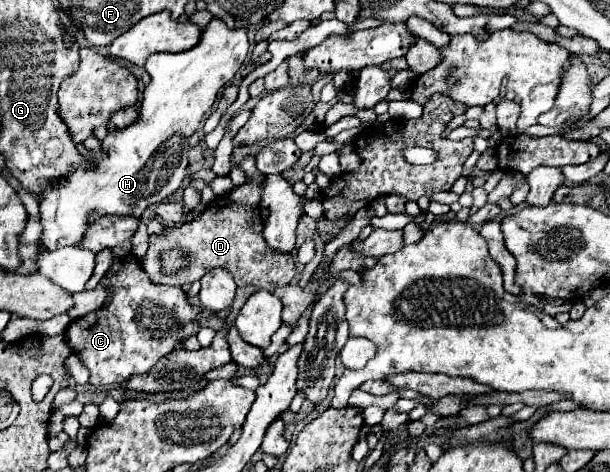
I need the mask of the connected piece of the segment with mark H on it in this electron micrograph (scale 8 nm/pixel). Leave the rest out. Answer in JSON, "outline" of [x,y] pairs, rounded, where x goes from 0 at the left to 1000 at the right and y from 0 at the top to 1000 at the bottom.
{"outline":[[[348,40],[331,70],[325,100],[302,112],[256,112],[236,133],[246,176],[233,197],[226,252],[190,278],[177,278],[167,294],[167,333],[141,328],[148,358],[125,354],[115,375],[66,405],[66,472],[69,498],[59,515],[33,519],[33,561],[26,578],[52,583],[62,574],[62,540],[108,519],[128,519],[141,485],[164,456],[233,460],[233,451],[256,430],[282,417],[305,379],[308,354],[308,290],[315,290],[334,248],[351,222],[357,193],[377,176],[407,117],[403,61],[377,61],[364,40]]]}

